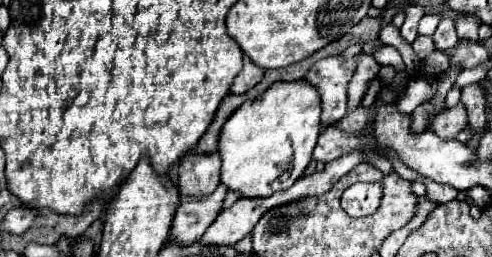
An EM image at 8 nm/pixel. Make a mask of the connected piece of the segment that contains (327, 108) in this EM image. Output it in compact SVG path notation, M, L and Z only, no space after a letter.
M340 56L318 60L306 74L322 102L322 124L330 126L347 112L346 89L356 71L356 58L342 60Z

